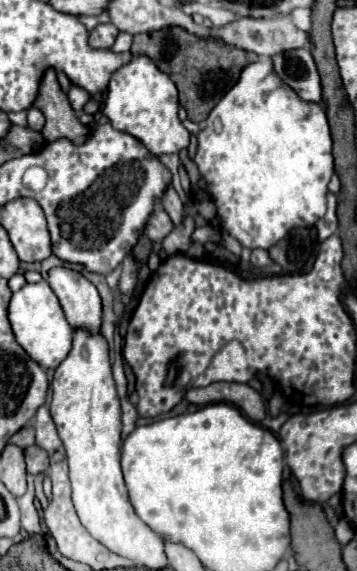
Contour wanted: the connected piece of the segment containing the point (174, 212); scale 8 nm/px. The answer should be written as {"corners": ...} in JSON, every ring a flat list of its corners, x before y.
{"corners":[[168,186,164,196,162,196,162,208,168,212,168,216,172,218,172,222,176,226,182,224,182,200,178,198,178,194,172,186]]}

